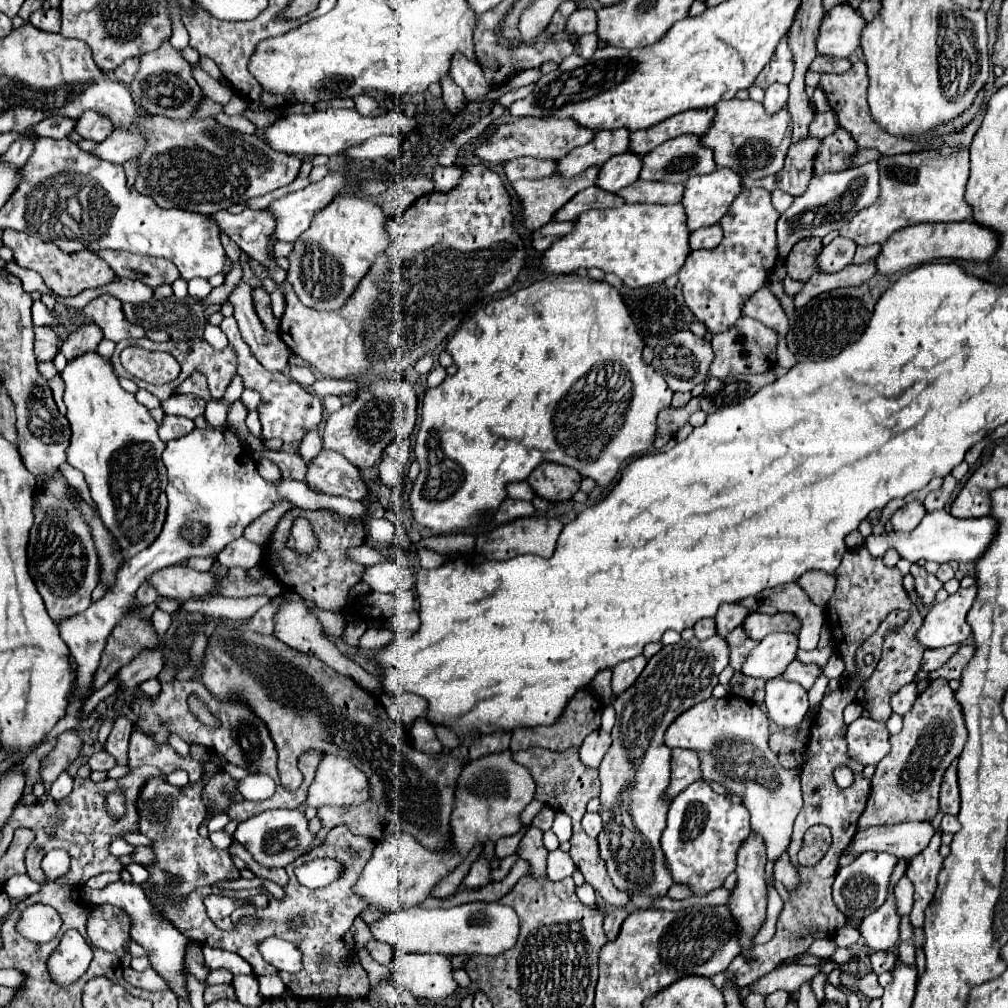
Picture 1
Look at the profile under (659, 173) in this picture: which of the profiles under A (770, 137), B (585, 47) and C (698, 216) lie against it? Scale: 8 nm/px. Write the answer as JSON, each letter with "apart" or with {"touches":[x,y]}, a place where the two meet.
{"A":{"touches":[710,148]},"B":"apart","C":{"touches":[700,174]}}

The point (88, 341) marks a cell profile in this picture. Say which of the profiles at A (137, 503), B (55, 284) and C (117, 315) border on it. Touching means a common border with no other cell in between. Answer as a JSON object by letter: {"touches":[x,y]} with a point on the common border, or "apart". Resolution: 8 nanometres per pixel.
{"A":{"touches":[81,354]},"B":"apart","C":{"touches":[95,325]}}

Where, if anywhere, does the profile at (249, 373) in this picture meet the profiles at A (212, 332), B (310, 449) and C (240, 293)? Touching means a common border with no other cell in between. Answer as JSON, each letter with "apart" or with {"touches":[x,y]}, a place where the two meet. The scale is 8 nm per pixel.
{"A":{"touches":[223,333]},"B":{"touches":[309,430]},"C":{"touches":[252,351]}}

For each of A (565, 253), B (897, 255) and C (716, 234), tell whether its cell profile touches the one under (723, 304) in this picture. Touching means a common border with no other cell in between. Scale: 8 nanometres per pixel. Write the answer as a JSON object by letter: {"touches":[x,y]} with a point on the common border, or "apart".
{"A":{"touches":[684,262]},"B":"apart","C":{"touches":[717,244]}}

